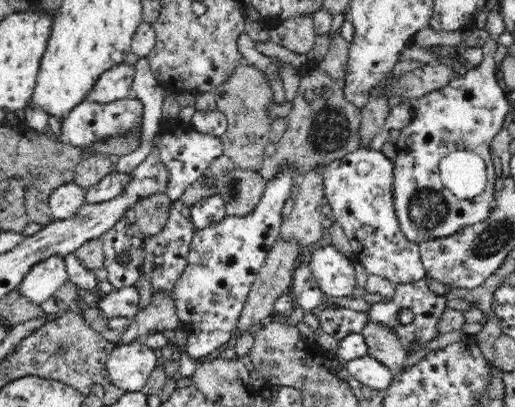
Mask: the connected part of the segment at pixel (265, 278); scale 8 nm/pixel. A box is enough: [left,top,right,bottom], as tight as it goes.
[232,238,301,342]

